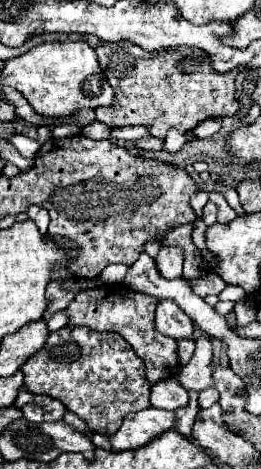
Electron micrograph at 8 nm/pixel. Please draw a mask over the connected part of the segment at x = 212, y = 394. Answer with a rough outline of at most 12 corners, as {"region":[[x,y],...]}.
{"region":[[216,389],[200,391],[200,407],[208,409],[218,401]]}

